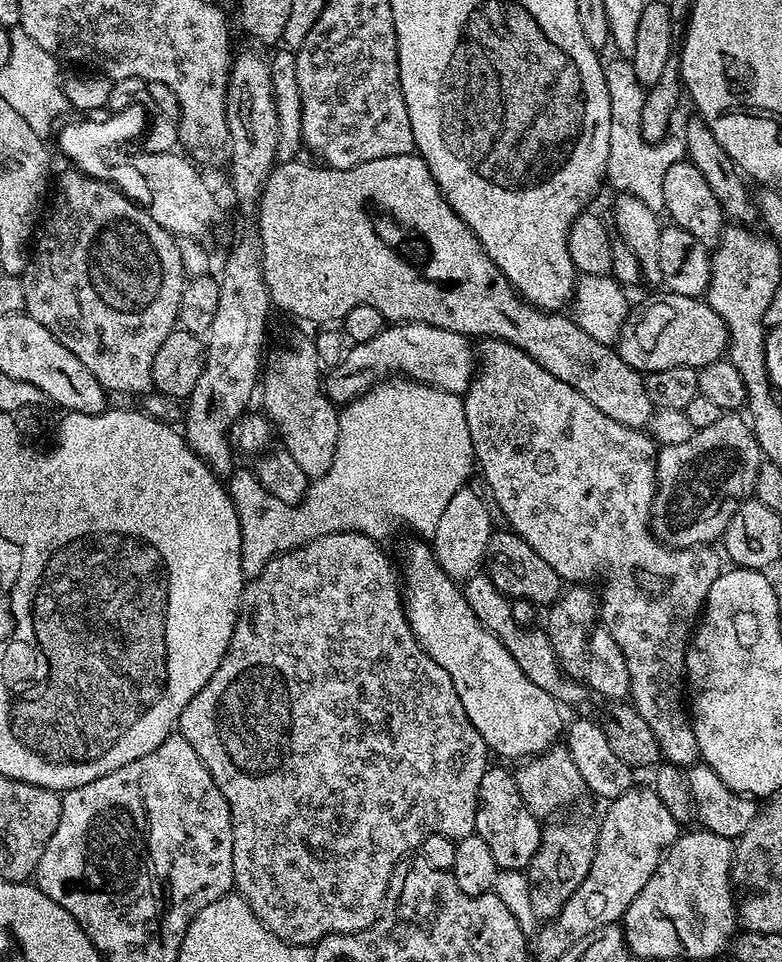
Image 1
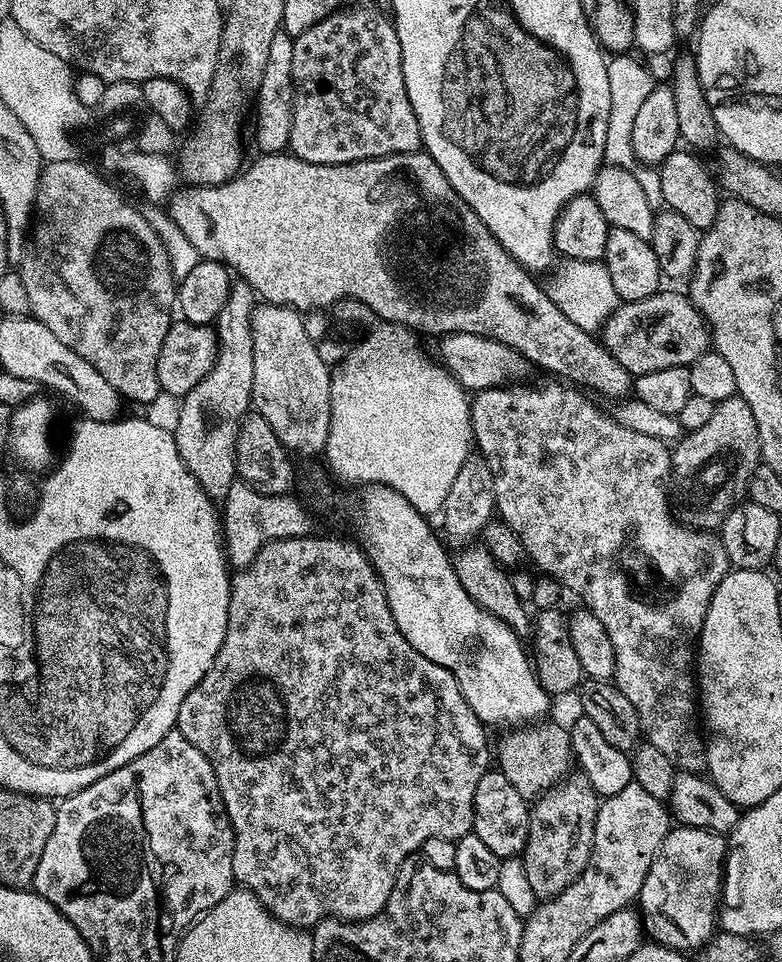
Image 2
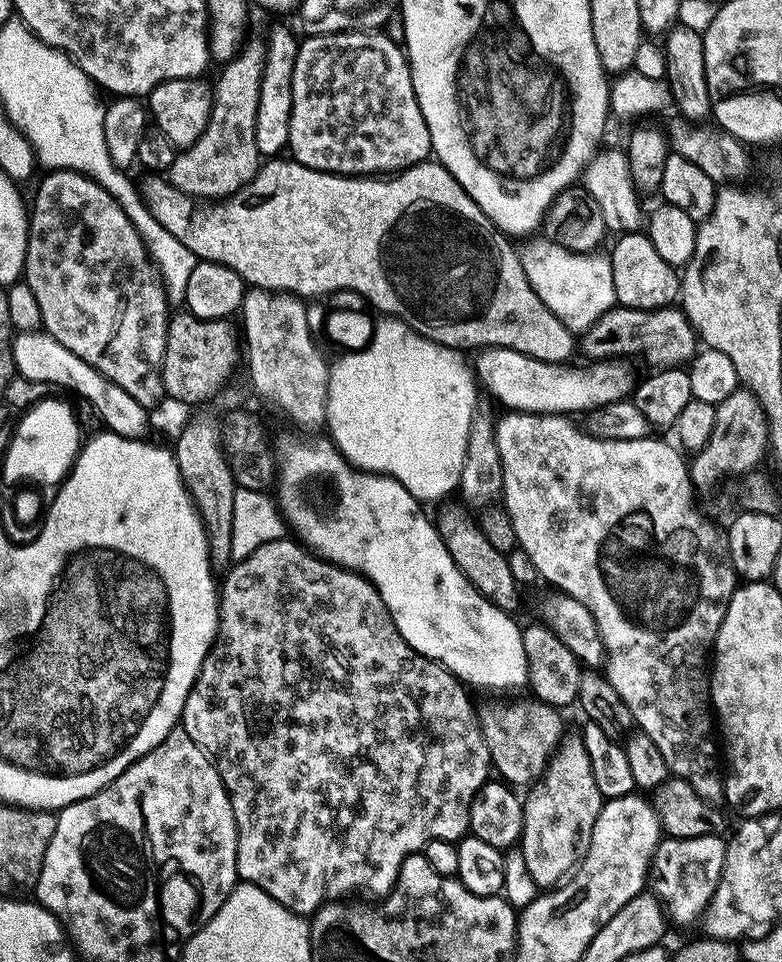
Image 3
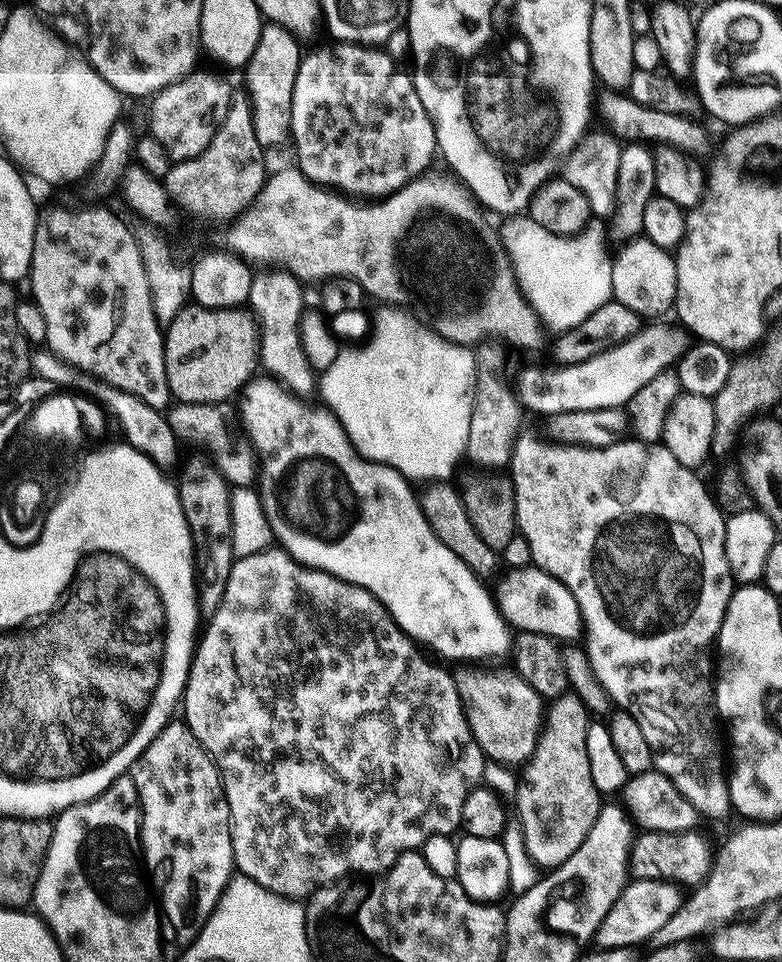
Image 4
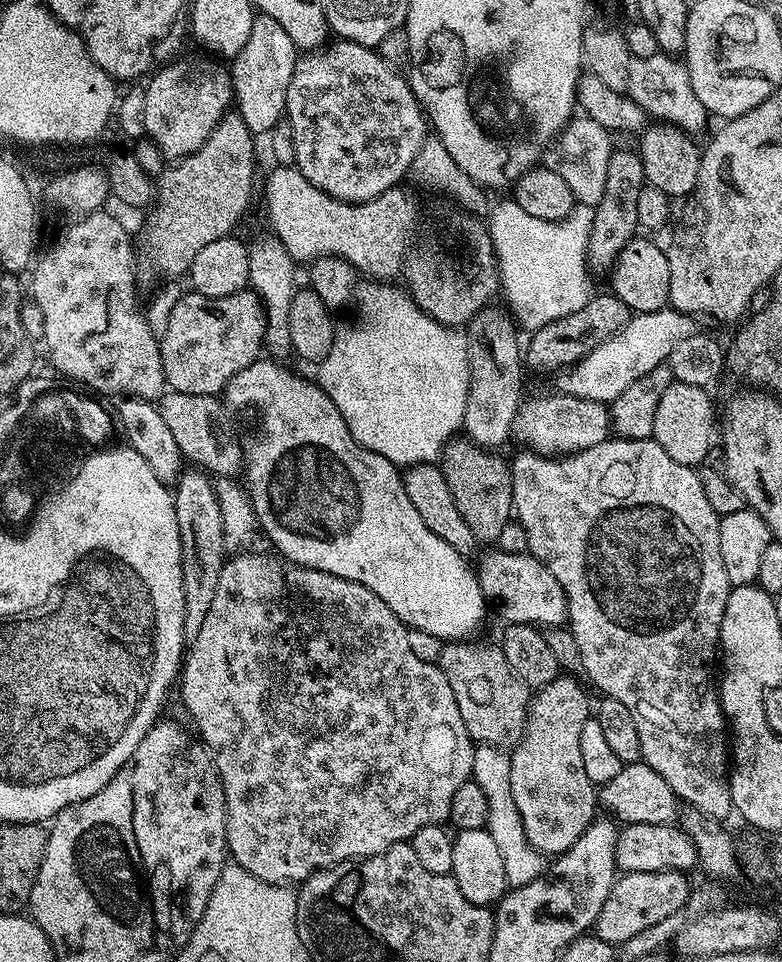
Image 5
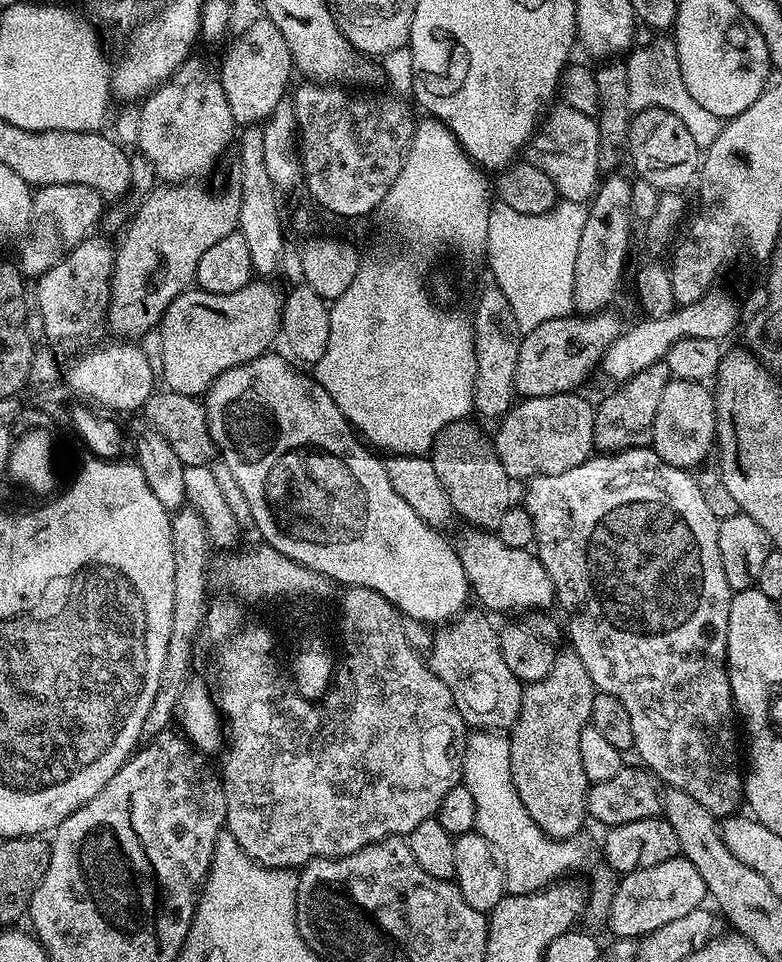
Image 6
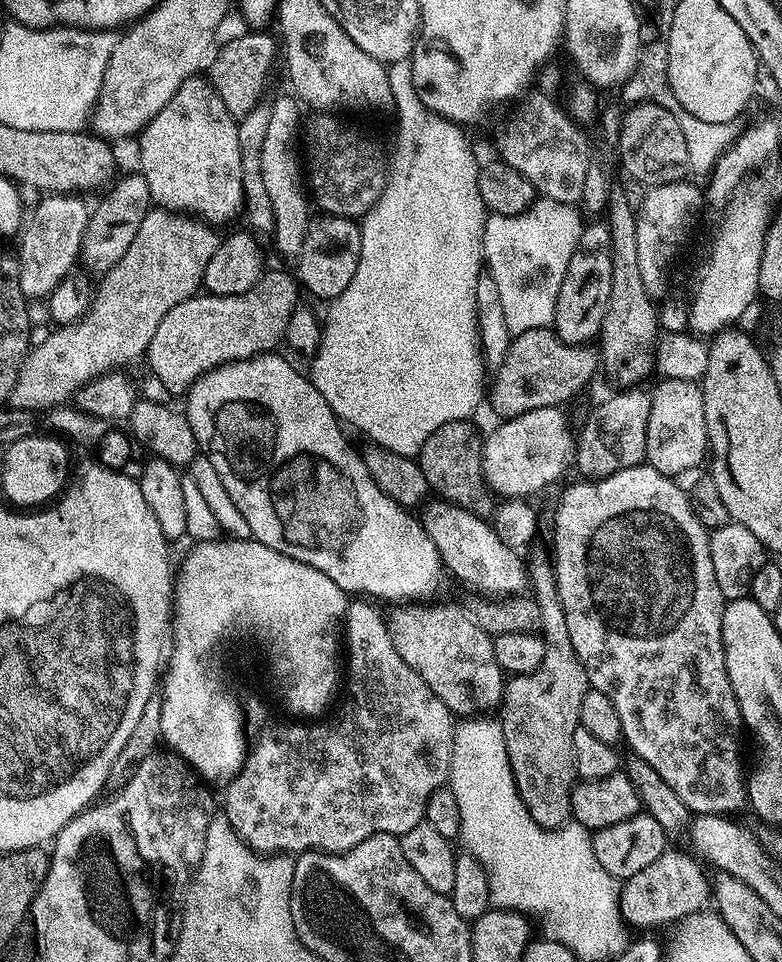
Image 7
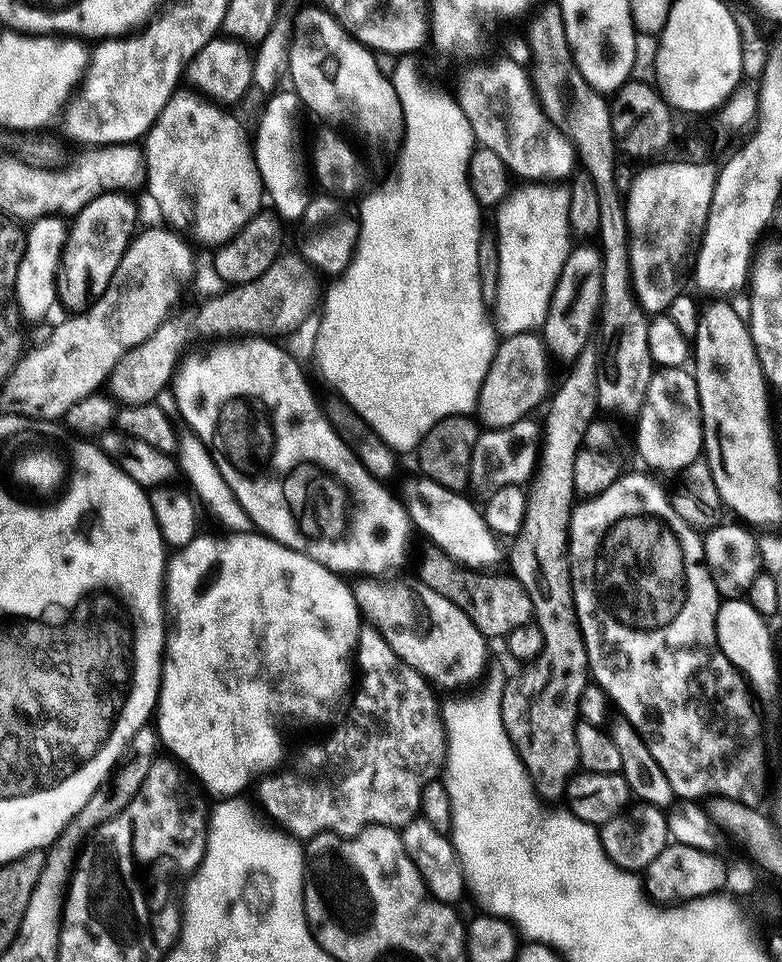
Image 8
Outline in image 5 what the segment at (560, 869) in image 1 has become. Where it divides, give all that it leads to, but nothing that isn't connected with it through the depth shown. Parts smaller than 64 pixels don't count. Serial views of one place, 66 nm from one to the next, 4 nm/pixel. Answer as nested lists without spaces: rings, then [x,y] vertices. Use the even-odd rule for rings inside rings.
[[[561,674],[531,697],[528,725],[524,729],[523,738],[510,756],[512,762],[510,782],[514,802],[518,806],[526,838],[541,854],[567,852],[576,845],[580,835],[598,816],[598,788],[590,782],[590,778],[586,778],[586,769],[582,763],[582,726],[586,726],[586,722],[590,719],[588,696],[575,678],[576,676],[572,674]]]

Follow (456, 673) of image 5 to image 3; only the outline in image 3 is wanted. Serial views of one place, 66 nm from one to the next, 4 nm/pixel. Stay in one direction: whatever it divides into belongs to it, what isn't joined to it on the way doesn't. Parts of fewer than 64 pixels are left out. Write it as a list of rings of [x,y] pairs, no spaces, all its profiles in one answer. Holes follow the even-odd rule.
[[[528,698],[525,704],[512,704],[509,708],[492,708],[489,712],[481,711],[479,717],[484,729],[484,741],[488,747],[491,767],[495,771],[497,768],[501,772],[499,775],[512,786],[528,784],[531,780],[539,781],[543,777],[544,769],[547,768],[552,753],[556,751],[566,732],[560,716],[561,713],[552,705],[543,704],[535,698]]]

